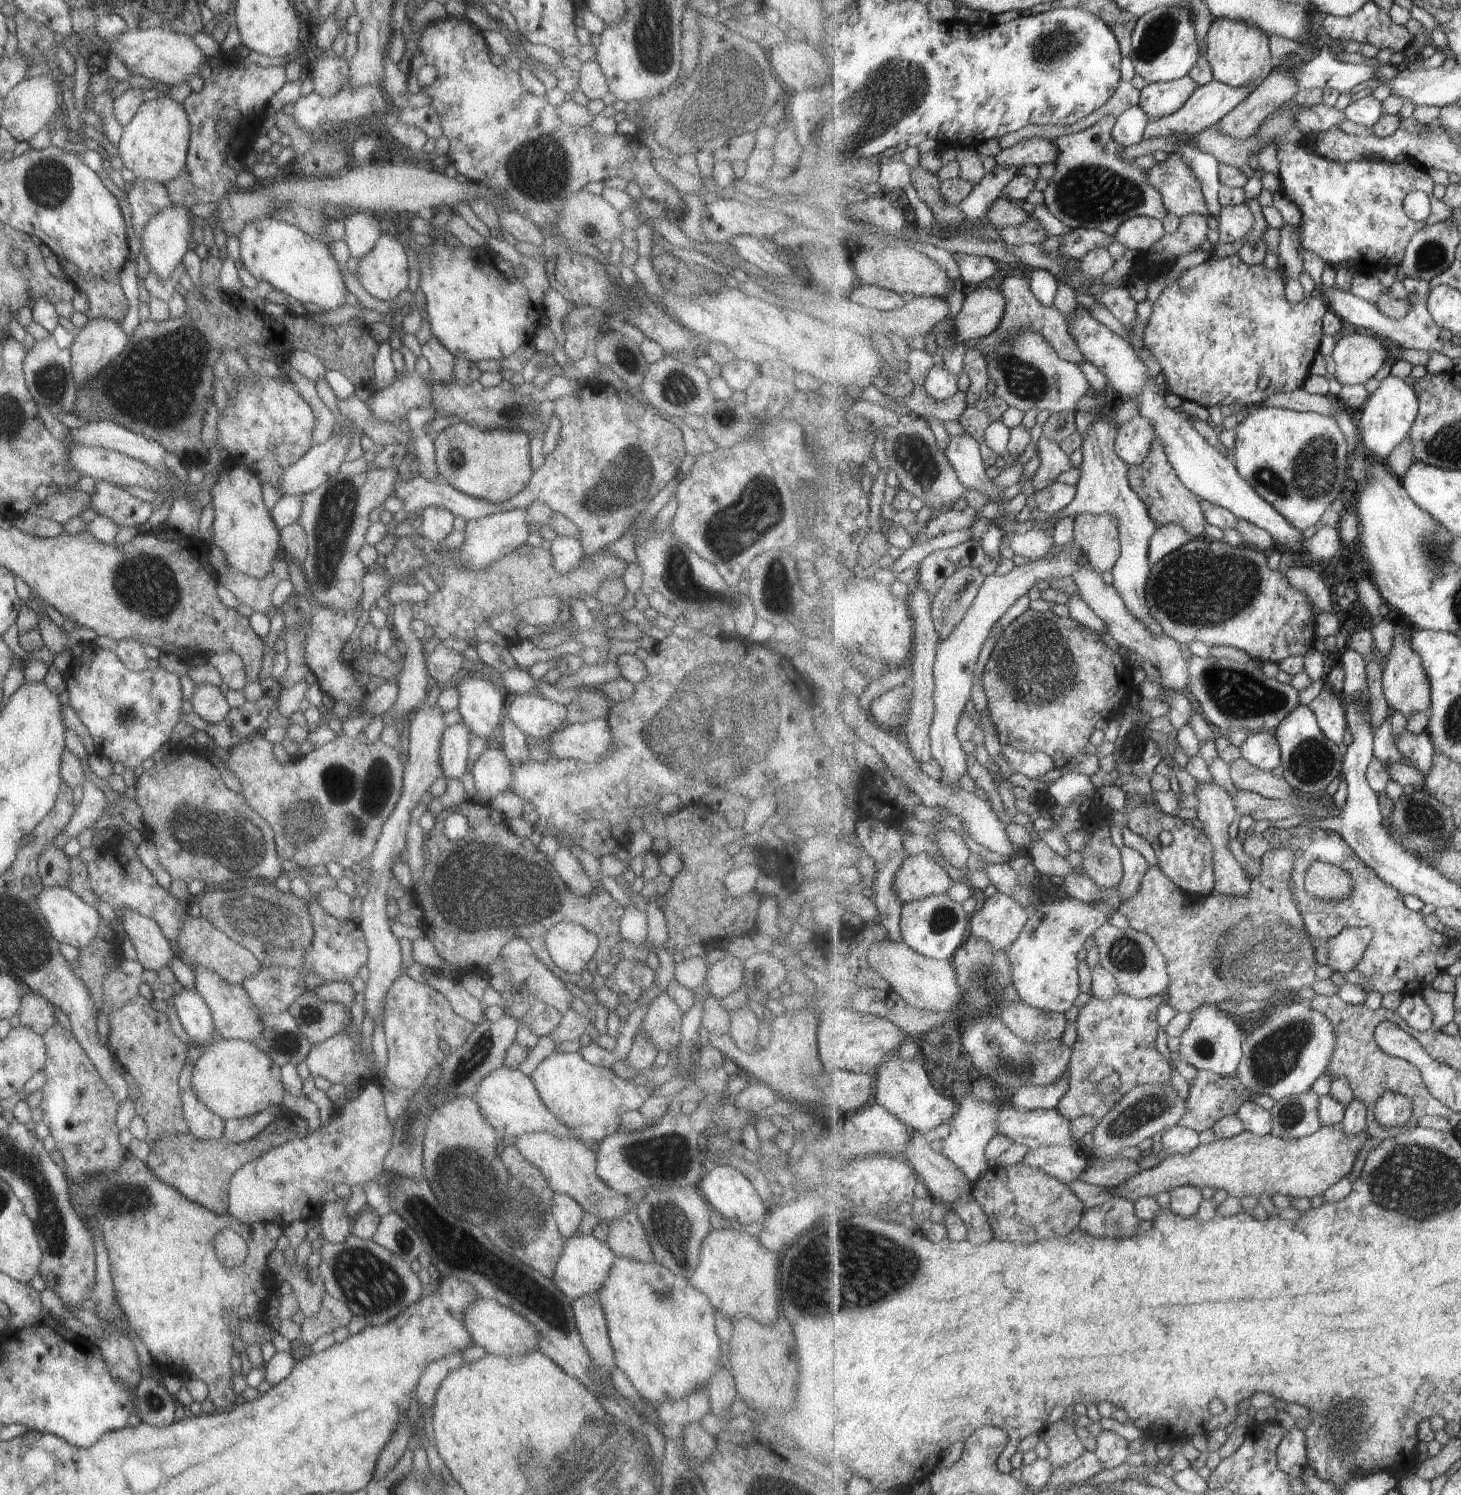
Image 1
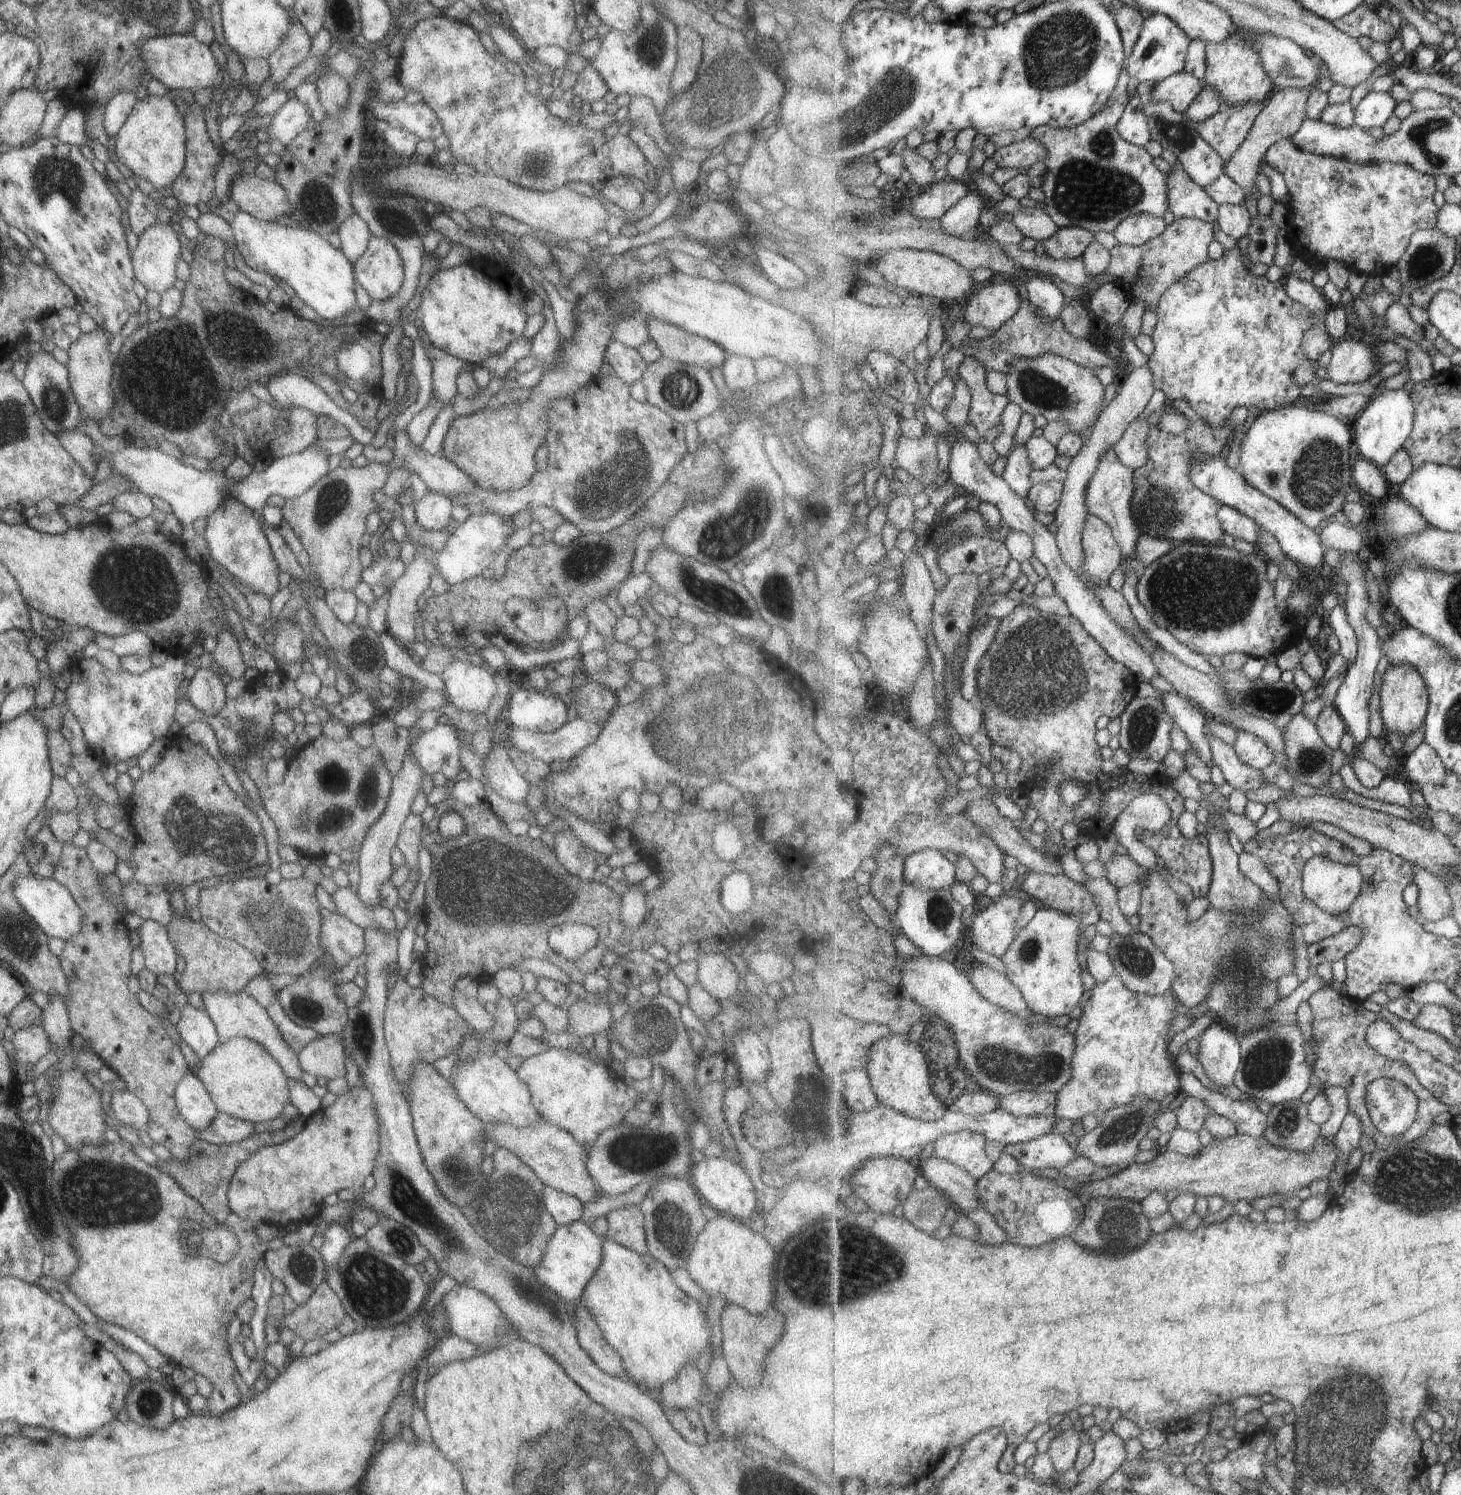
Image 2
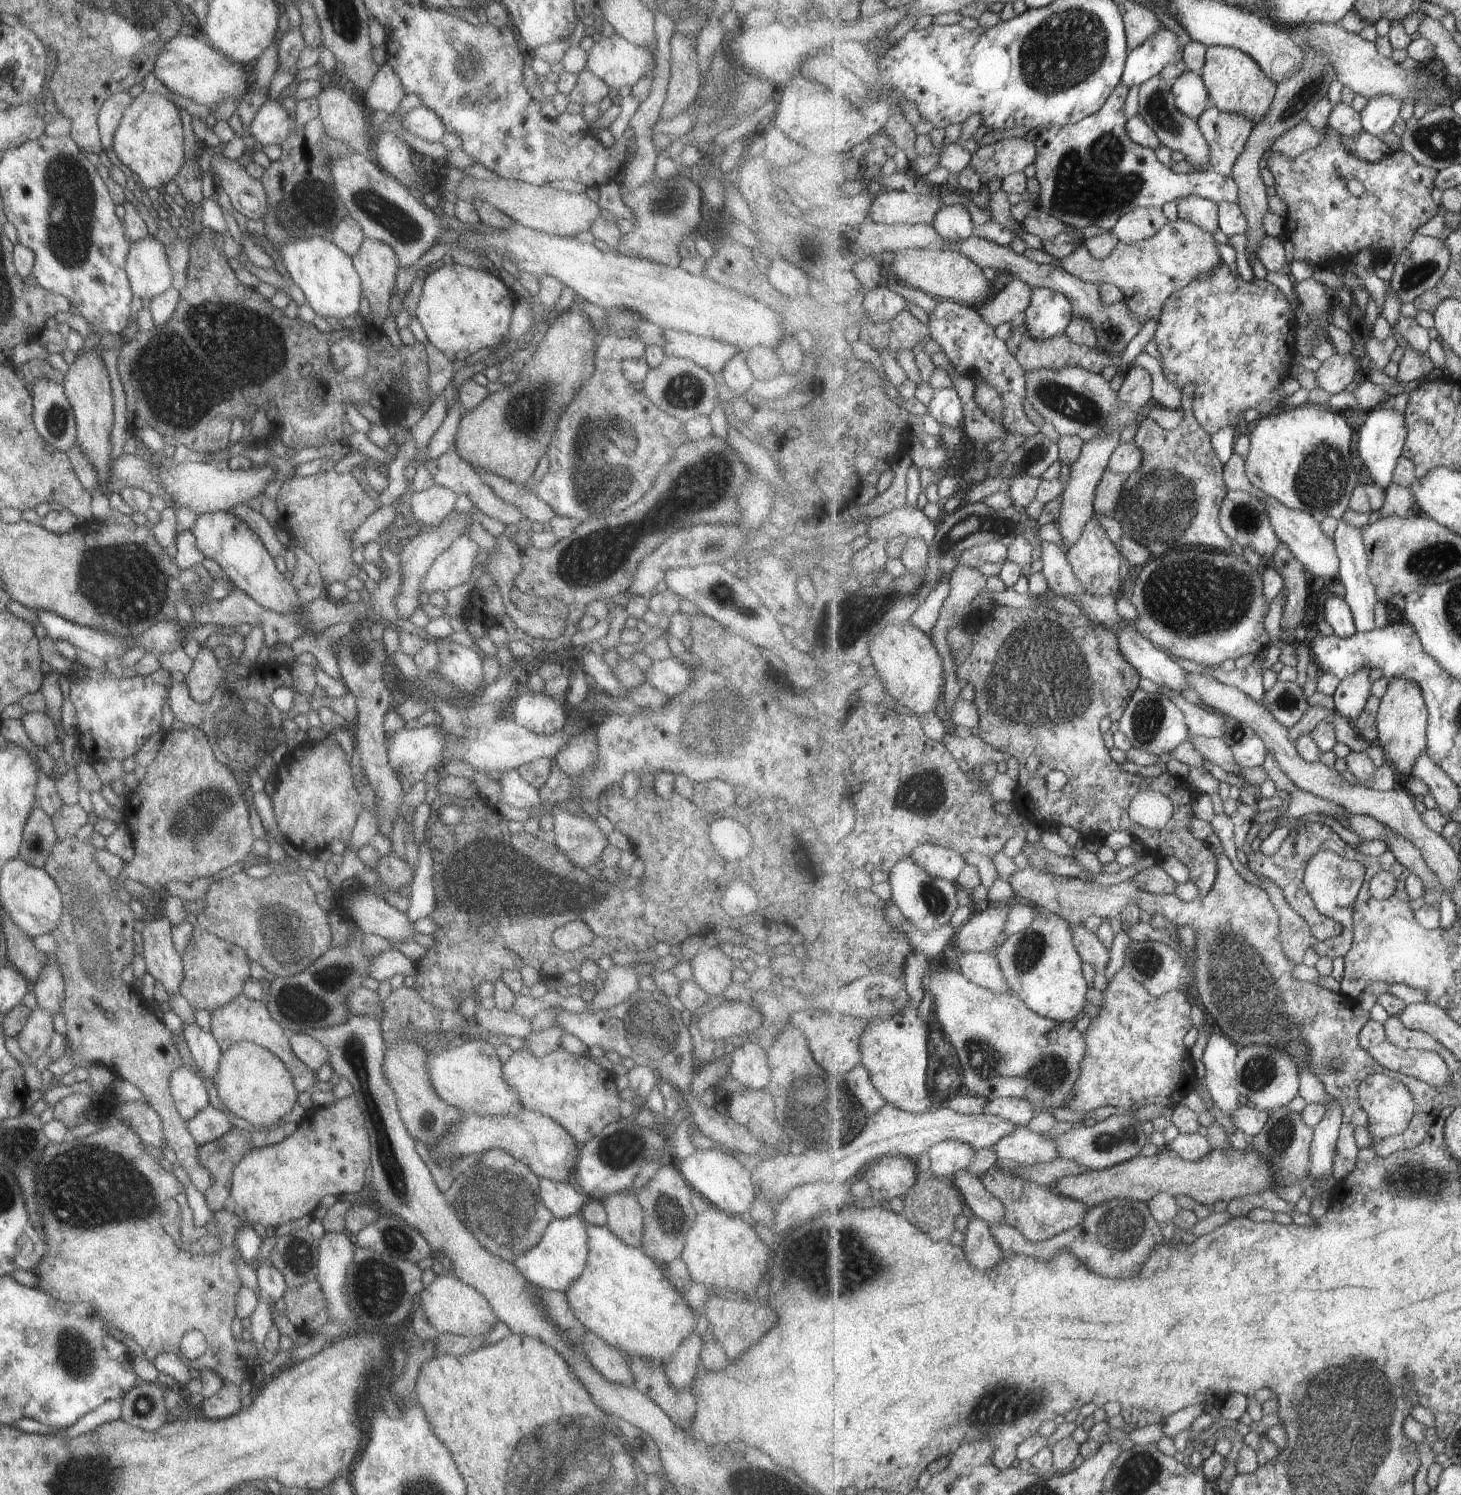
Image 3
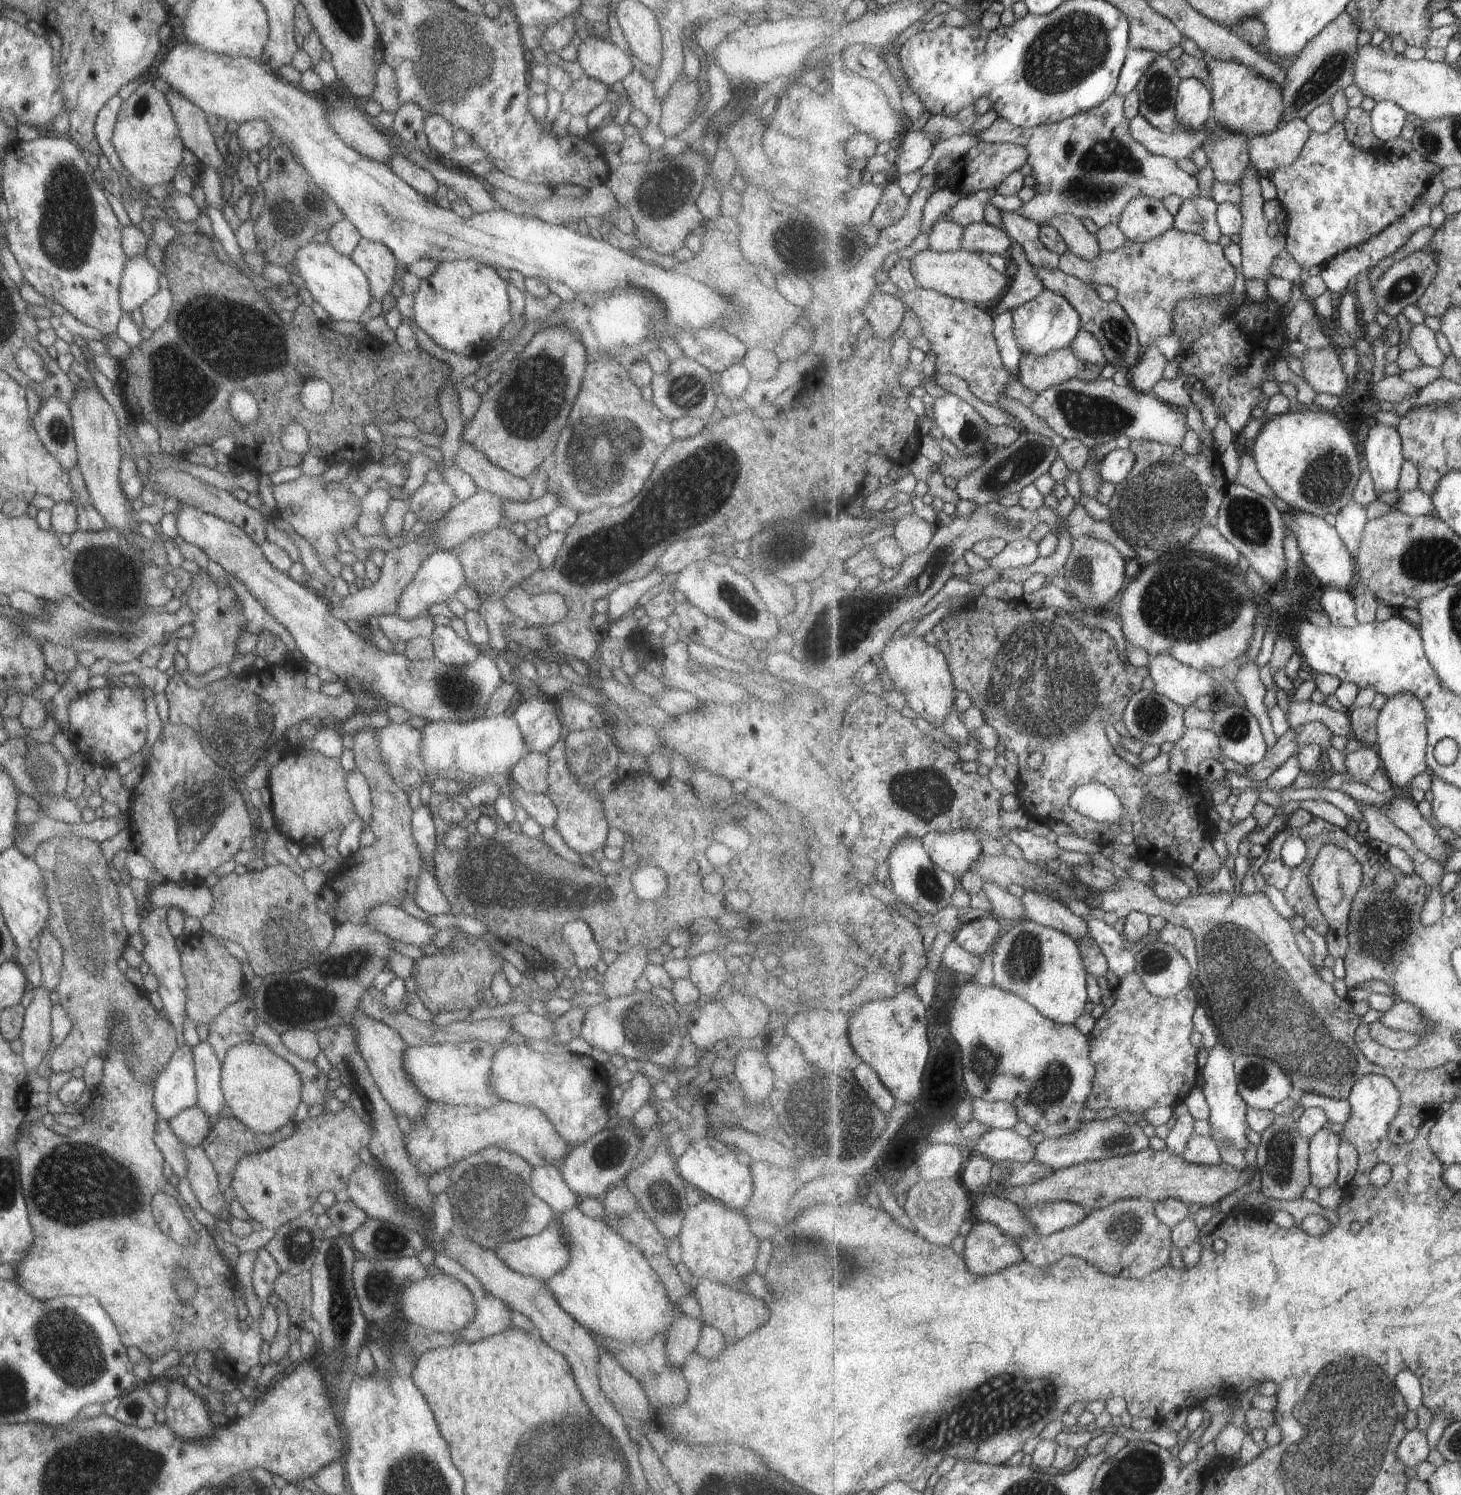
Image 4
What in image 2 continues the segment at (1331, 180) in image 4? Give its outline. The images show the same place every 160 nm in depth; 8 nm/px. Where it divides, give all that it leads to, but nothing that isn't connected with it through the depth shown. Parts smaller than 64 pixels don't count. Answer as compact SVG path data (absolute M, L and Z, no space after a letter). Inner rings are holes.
M1285 139L1276 142L1268 151L1265 160L1277 169L1283 176L1285 176L1289 190L1290 190L1290 206L1289 206L1289 219L1293 228L1297 232L1298 241L1301 242L1302 247L1307 252L1311 252L1317 258L1324 258L1325 261L1336 260L1348 264L1354 270L1370 268L1372 264L1377 264L1375 268L1391 268L1391 266L1398 266L1401 262L1403 255L1406 253L1410 245L1411 237L1414 236L1418 230L1421 229L1435 229L1438 225L1438 212L1439 206L1435 204L1433 196L1438 191L1436 185L1436 177L1433 175L1425 174L1421 171L1415 170L1414 167L1406 165L1405 163L1398 162L1384 162L1384 163L1354 163L1351 160L1344 158L1337 158L1334 156L1316 155L1303 149L1300 149L1291 139Z

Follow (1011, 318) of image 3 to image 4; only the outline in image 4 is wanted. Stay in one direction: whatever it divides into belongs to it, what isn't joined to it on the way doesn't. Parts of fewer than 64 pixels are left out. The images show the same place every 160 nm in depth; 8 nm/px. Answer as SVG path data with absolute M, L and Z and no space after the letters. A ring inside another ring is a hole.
M1013 241L1009 256L1016 262L1016 274L1011 279L1009 289L1002 296L1001 302L996 306L997 315L1005 311L1013 312L1047 290L1044 282L1041 282L1040 277L1037 276L1035 266L1018 242Z

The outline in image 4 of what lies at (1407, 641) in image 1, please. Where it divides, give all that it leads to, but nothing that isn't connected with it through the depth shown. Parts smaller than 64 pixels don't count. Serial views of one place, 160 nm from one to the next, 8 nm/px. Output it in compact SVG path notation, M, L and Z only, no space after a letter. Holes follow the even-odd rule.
M1400 692L1387 698L1378 718L1378 744L1382 767L1385 768L1392 788L1407 792L1412 780L1428 770L1426 752L1428 742L1428 716L1423 701L1412 692Z

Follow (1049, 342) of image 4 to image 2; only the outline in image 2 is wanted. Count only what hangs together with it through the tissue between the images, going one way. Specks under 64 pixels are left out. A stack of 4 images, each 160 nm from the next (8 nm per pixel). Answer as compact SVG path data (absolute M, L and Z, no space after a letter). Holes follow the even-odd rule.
M1046 276L1033 277L1026 282L1028 299L1048 321L1058 319L1066 305L1066 295Z

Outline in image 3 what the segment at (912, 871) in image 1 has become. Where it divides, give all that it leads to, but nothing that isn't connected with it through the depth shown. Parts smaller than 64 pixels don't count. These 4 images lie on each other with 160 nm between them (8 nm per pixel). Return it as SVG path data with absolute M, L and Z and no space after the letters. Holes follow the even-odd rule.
M931 843L919 845L910 856L927 874L936 879L947 879L952 883L956 883L957 877L967 866L966 858L956 850Z

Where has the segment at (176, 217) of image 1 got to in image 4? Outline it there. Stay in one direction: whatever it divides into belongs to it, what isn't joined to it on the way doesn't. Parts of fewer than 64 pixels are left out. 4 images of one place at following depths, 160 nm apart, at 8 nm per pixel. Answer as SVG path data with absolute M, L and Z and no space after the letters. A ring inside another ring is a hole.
M145 254L126 259L119 283L119 306L122 312L132 312L151 298L159 289L157 278L163 274L153 266Z

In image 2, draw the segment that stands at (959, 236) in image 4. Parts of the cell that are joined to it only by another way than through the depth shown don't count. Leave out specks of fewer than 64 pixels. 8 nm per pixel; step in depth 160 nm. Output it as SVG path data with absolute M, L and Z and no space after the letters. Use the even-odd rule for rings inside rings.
M981 192L967 193L949 212L946 212L941 218L941 228L950 235L956 237L965 234L967 230L973 230L980 225L979 218L981 212L985 212L985 196Z

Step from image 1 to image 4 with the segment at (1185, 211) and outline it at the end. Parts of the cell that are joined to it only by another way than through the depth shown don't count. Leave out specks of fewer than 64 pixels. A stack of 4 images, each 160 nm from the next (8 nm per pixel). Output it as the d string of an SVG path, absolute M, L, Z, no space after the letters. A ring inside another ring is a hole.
M1211 197L1185 199L1179 214L1174 216L1174 226L1188 233L1203 235L1210 243L1217 243L1222 234L1218 206L1219 203Z

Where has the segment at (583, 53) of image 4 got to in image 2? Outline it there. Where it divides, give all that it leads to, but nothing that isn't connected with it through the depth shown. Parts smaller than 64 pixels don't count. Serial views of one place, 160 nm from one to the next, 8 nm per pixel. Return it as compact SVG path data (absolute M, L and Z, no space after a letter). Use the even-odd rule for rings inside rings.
M641 6L639 10L639 20L635 26L626 33L609 30L603 38L600 38L595 56L589 61L589 64L599 73L599 76L605 82L608 90L616 94L627 94L627 96L644 96L649 98L660 115L670 100L669 81L671 73L676 65L676 26L655 6Z

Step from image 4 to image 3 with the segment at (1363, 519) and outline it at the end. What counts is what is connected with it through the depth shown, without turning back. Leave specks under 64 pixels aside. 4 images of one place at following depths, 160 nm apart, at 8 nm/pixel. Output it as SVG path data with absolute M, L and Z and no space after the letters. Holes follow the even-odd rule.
M1341 519L1337 522L1337 528L1332 537L1338 548L1341 562L1337 579L1345 588L1344 598L1353 610L1356 629L1362 633L1371 632L1375 629L1375 606L1377 606L1378 596L1376 586L1370 577L1370 556L1364 543L1363 528L1349 526Z

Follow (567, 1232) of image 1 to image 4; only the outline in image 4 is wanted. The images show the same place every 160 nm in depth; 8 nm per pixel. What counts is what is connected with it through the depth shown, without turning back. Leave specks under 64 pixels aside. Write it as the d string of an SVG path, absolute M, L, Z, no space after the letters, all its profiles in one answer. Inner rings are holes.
M557 1164L532 1167L528 1185L532 1193L555 1215L575 1207L579 1201L576 1194L573 1194L563 1182Z

